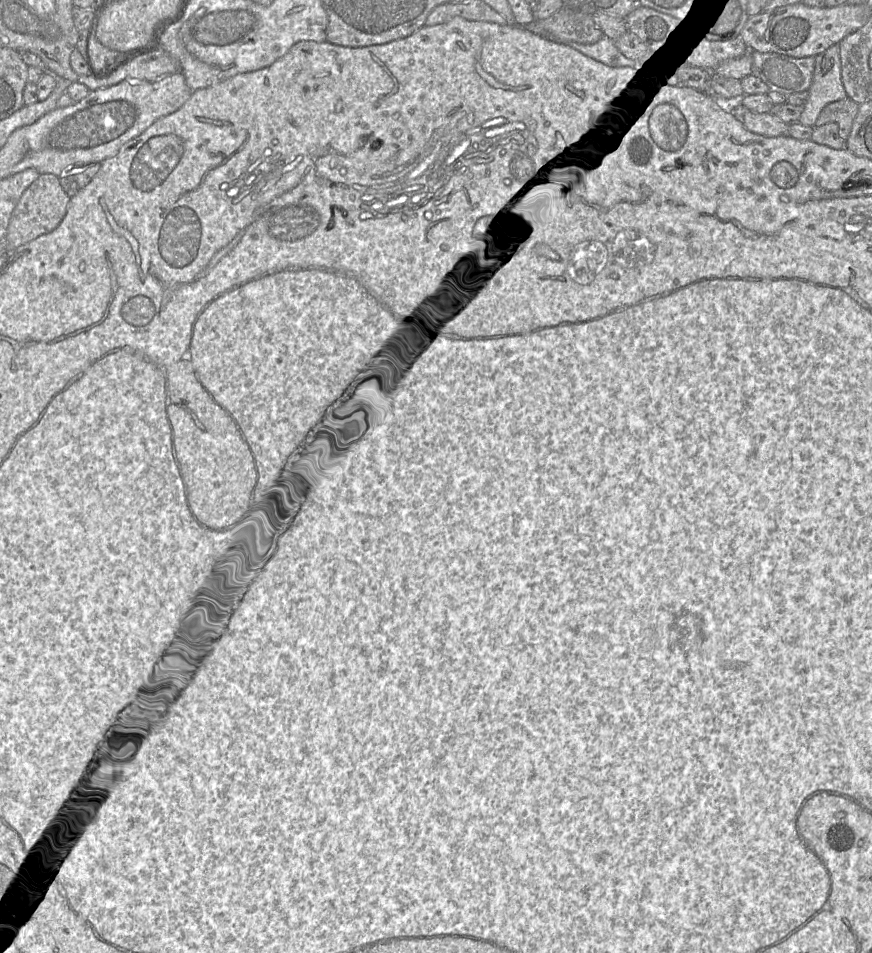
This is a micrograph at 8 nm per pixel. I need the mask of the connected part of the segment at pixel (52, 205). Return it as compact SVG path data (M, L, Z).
M40 174L24 191L16 204L8 225L5 240L9 252L37 237L53 231L64 218L70 197L63 190L59 177L54 174Z

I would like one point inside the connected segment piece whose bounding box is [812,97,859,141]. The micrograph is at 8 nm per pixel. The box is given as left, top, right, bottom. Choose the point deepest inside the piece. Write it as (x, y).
(843, 112)

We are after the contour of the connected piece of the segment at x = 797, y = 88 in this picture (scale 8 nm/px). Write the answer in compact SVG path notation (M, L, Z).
M774 52L752 53L751 75L761 79L770 91L790 96L810 88L815 56L794 58Z

